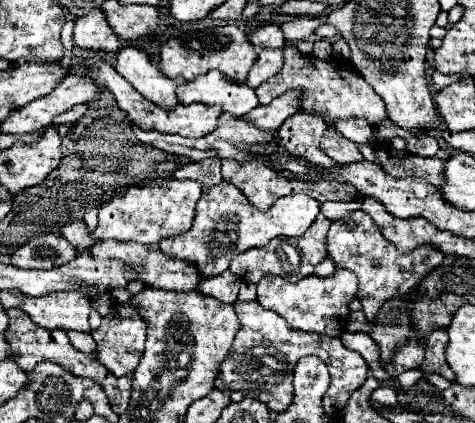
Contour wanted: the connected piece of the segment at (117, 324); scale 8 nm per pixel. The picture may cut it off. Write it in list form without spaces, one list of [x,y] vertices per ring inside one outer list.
[[[122,302],[122,304],[114,304],[112,312],[102,320],[102,326],[92,332],[98,350],[96,350],[96,358],[116,376],[124,376],[136,370],[142,352],[144,352],[144,340],[146,340],[146,320],[138,314],[138,306],[134,302]]]

